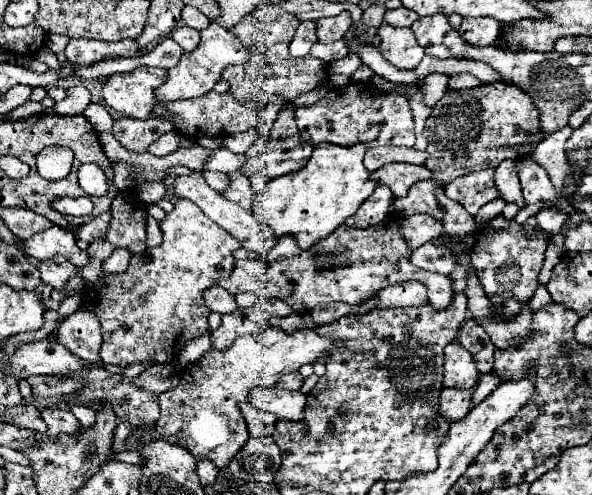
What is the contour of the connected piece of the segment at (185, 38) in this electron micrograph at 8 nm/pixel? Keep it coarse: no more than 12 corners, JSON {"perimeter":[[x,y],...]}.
{"perimeter":[[180,27],[172,39],[184,49],[194,51],[200,33],[190,27]]}

